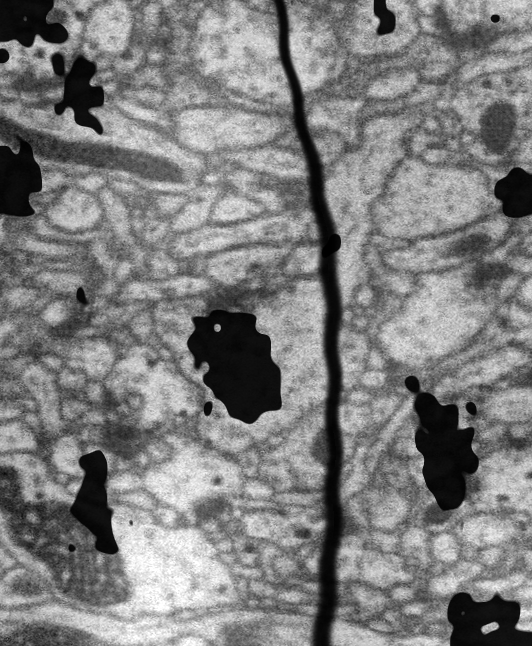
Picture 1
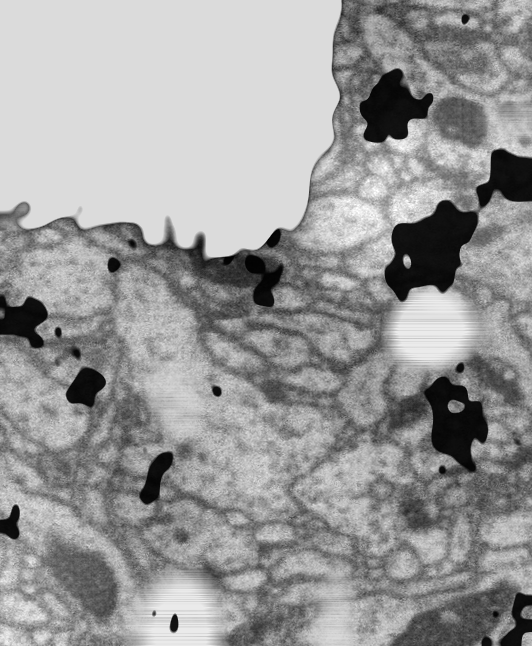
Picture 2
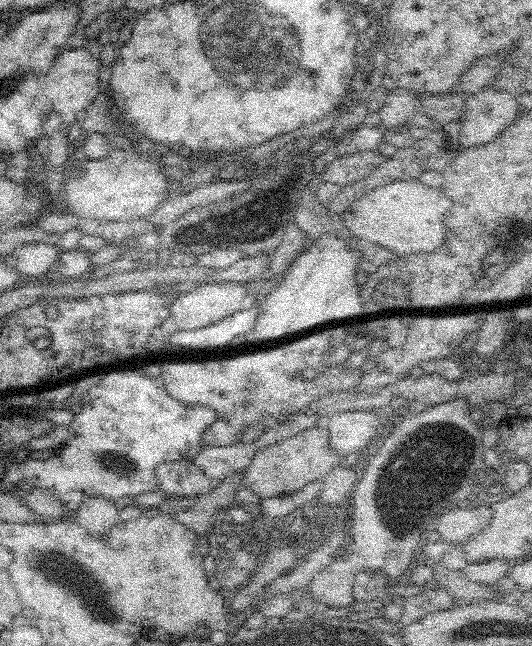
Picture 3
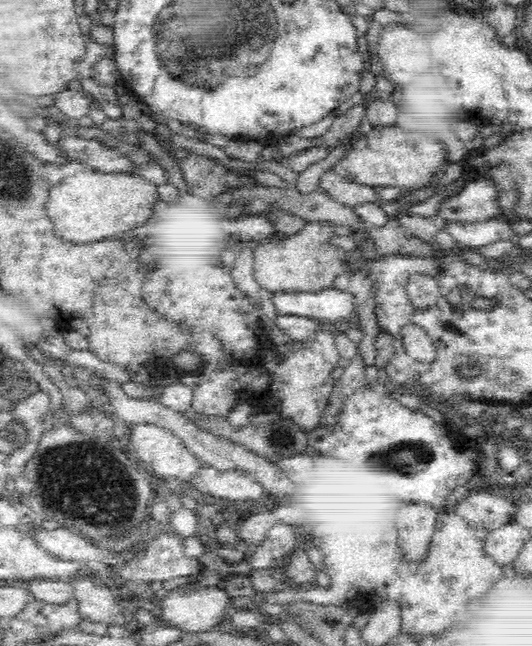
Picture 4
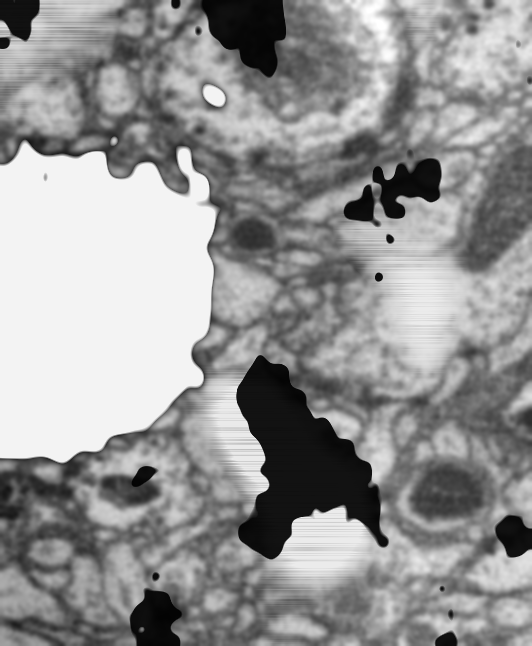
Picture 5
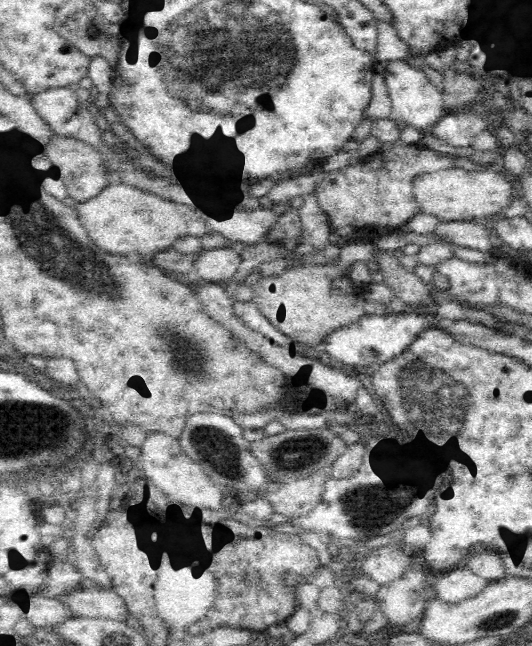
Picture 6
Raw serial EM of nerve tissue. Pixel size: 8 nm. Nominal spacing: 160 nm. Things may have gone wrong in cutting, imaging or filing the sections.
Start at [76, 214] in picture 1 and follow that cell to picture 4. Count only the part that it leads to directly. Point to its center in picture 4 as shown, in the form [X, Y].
[476, 204]

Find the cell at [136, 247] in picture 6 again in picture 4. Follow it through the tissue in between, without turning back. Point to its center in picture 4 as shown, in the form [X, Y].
[89, 206]

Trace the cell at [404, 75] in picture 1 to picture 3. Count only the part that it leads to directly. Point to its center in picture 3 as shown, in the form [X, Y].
[399, 104]

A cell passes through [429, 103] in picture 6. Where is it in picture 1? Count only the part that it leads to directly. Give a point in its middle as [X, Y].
[108, 29]

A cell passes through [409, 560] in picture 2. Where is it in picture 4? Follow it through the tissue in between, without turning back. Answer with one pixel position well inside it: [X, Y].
[416, 522]

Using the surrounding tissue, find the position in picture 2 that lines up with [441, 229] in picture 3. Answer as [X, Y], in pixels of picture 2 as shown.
[43, 291]

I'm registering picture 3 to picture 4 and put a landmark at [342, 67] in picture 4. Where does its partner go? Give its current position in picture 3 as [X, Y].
[129, 93]

